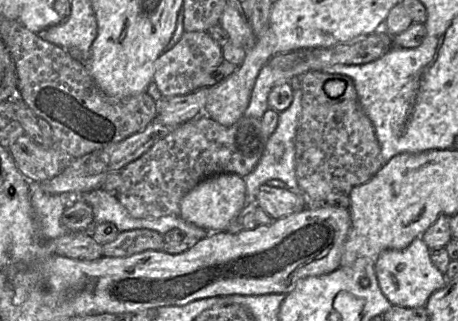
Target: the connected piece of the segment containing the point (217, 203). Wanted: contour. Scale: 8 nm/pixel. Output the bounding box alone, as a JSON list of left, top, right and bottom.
[179,173,246,232]

